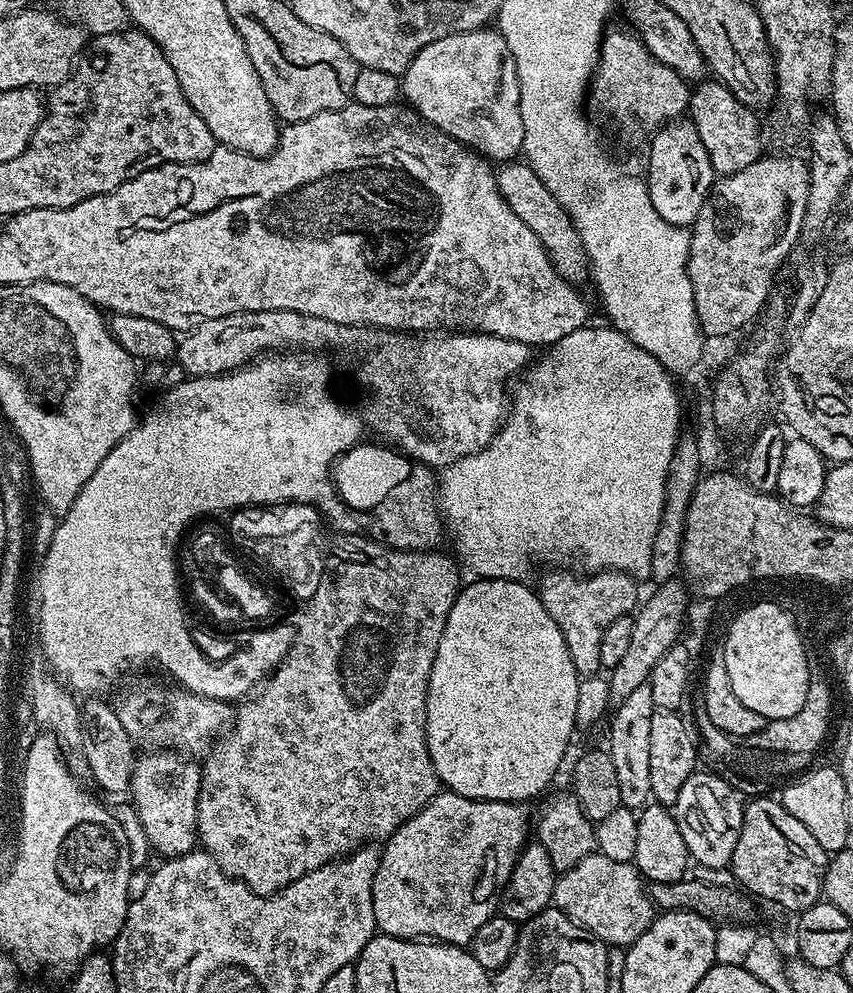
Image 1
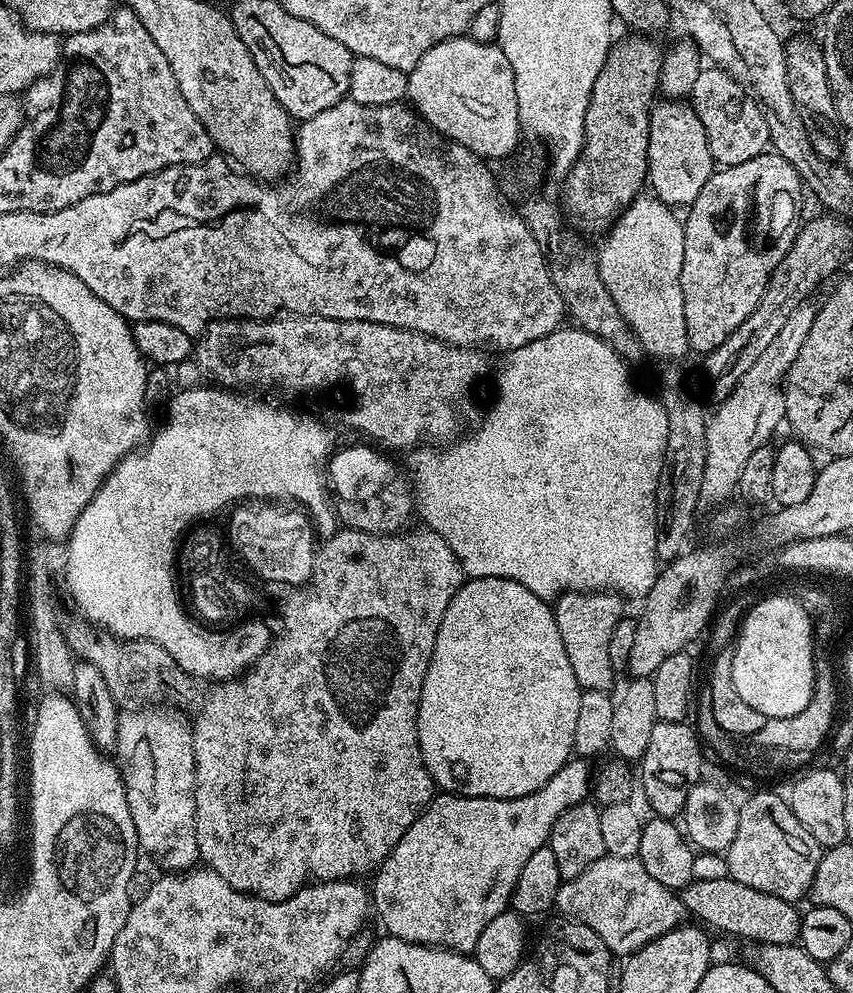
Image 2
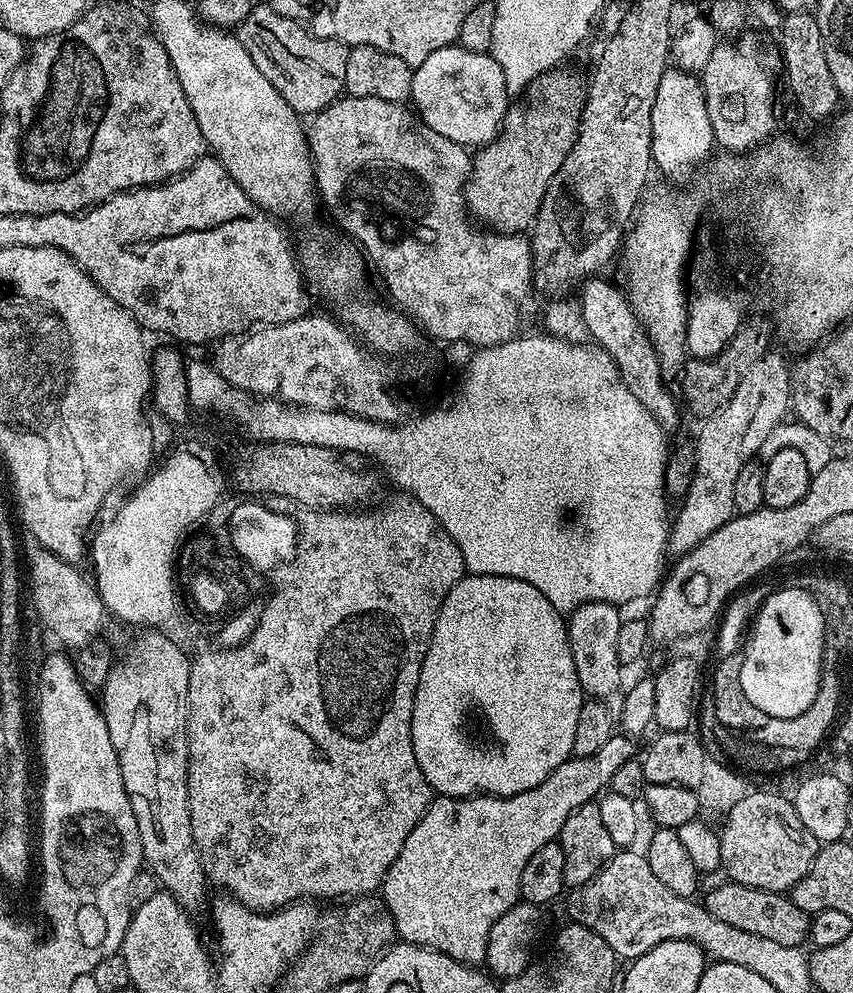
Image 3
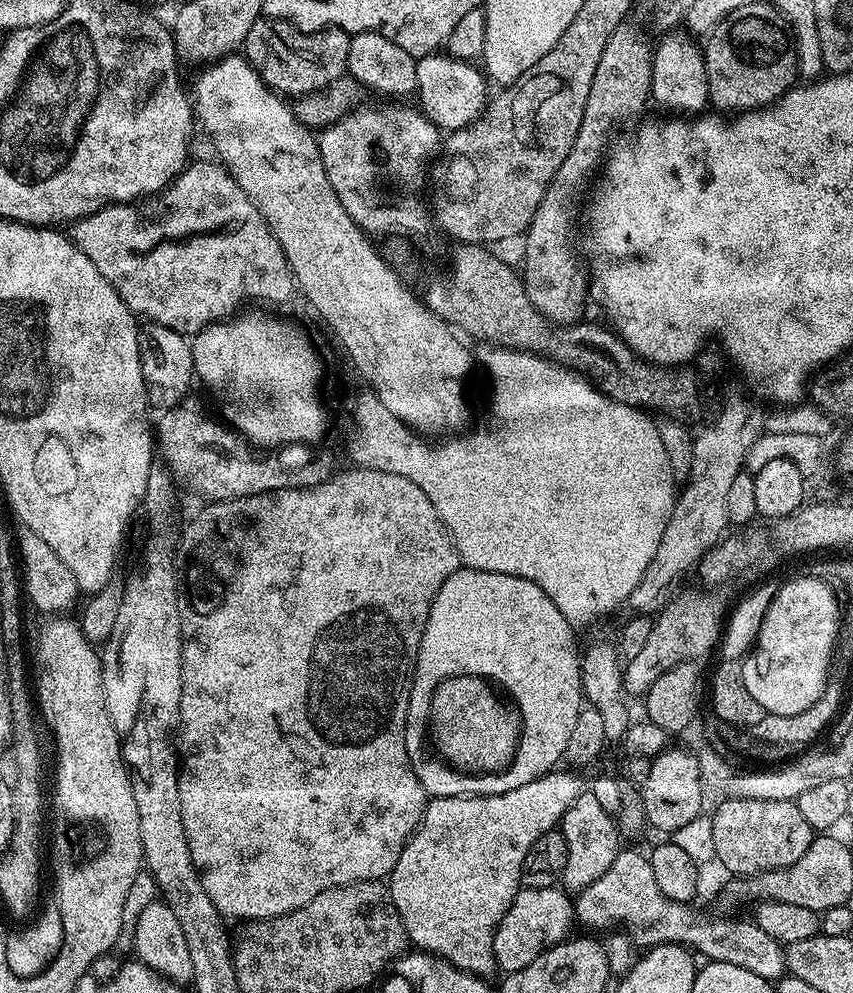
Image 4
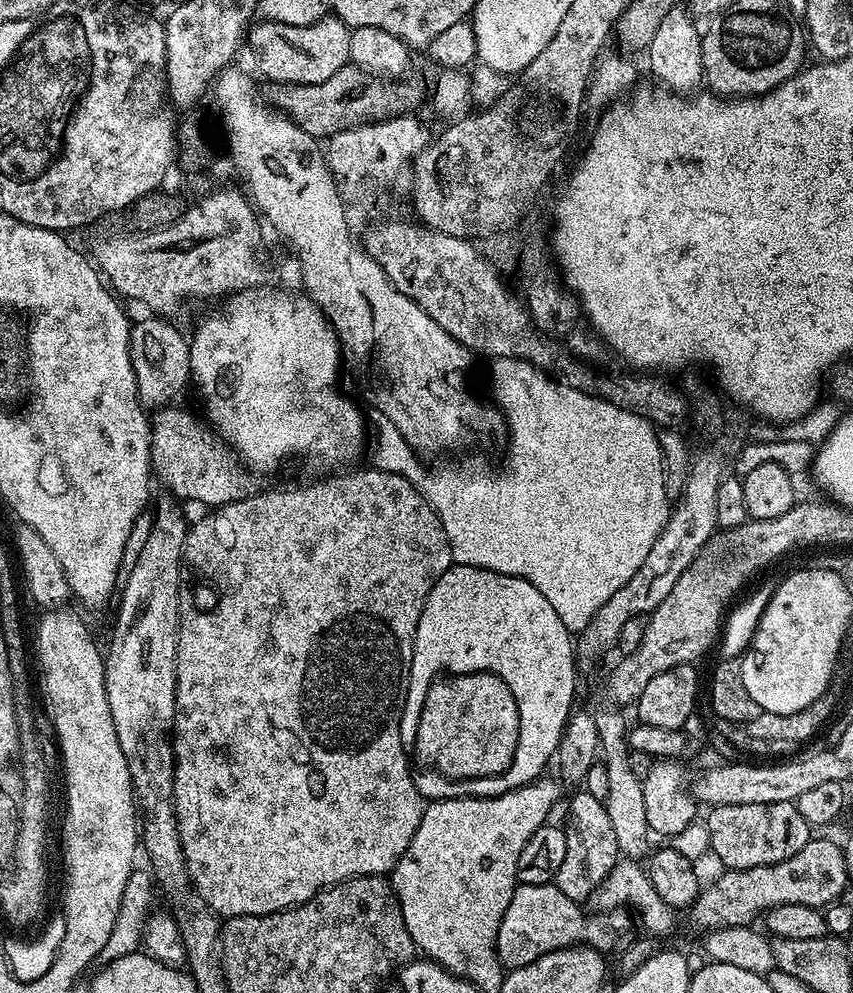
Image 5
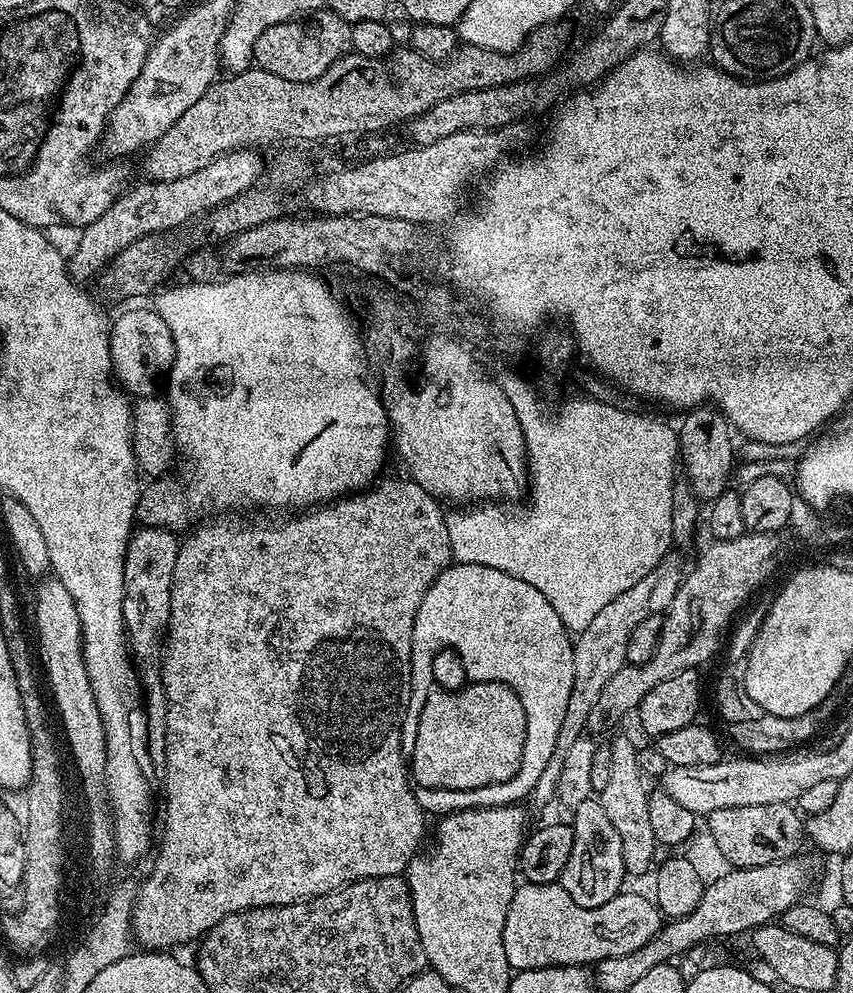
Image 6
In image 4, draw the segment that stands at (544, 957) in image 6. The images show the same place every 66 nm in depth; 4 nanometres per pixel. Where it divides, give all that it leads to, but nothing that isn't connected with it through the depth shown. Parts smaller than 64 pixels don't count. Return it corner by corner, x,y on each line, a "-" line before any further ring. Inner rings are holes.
523,887
495,930
494,956
497,967
506,974
525,969
545,949
569,935
574,917
573,899
563,889

